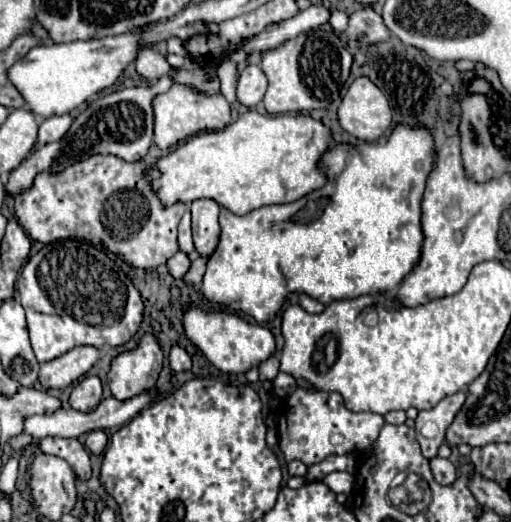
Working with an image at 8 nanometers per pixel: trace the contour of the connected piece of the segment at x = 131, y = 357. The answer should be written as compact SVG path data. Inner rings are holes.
M144 333L138 345L116 355L110 363L108 385L116 399L124 401L156 385L162 369L162 347L154 333Z

